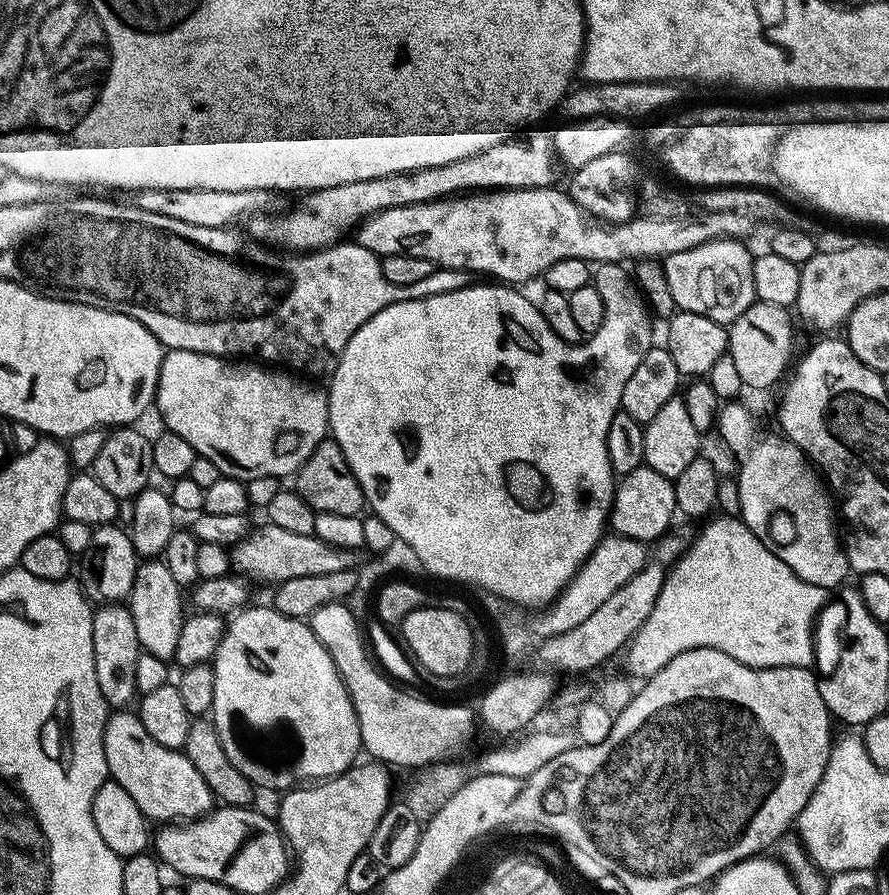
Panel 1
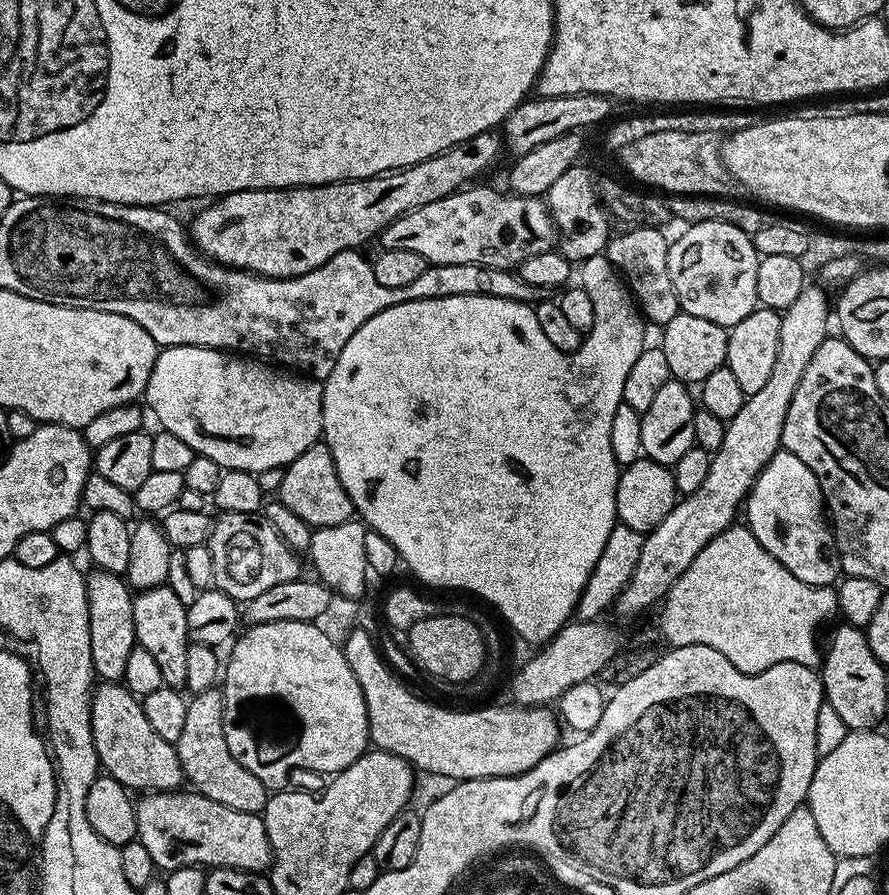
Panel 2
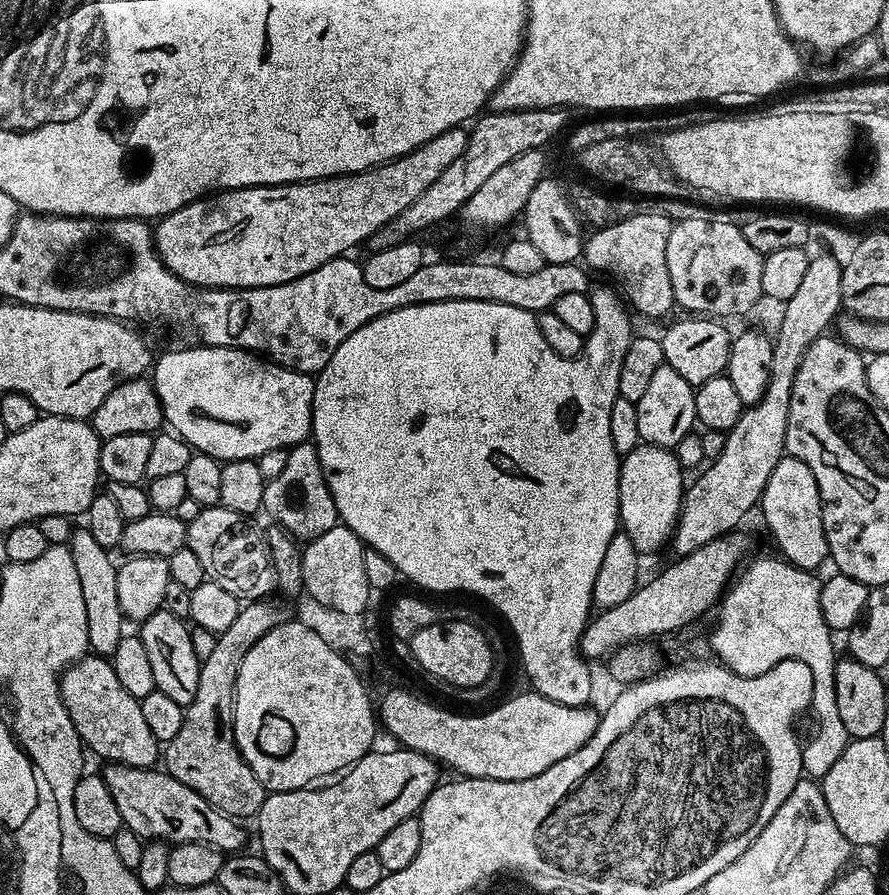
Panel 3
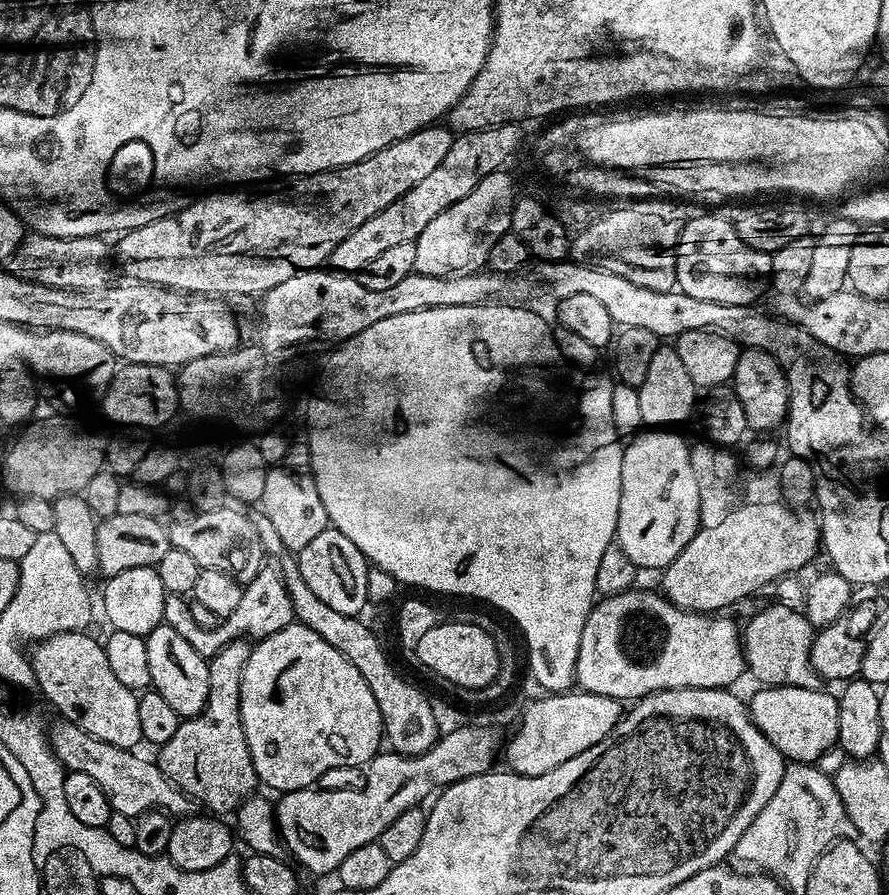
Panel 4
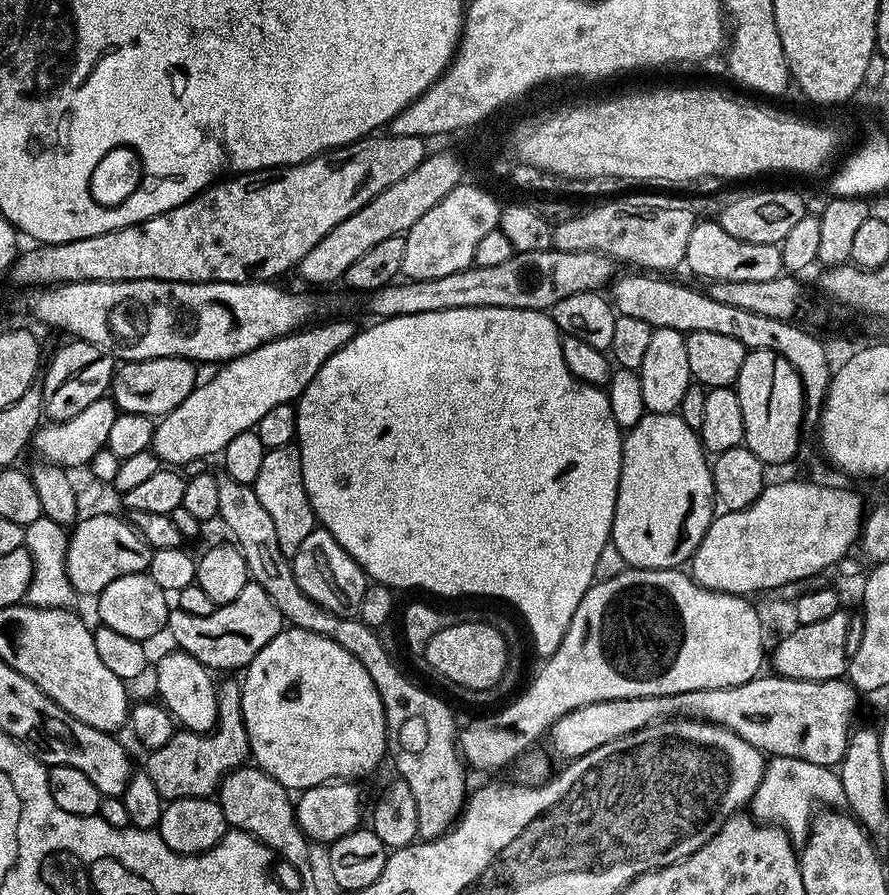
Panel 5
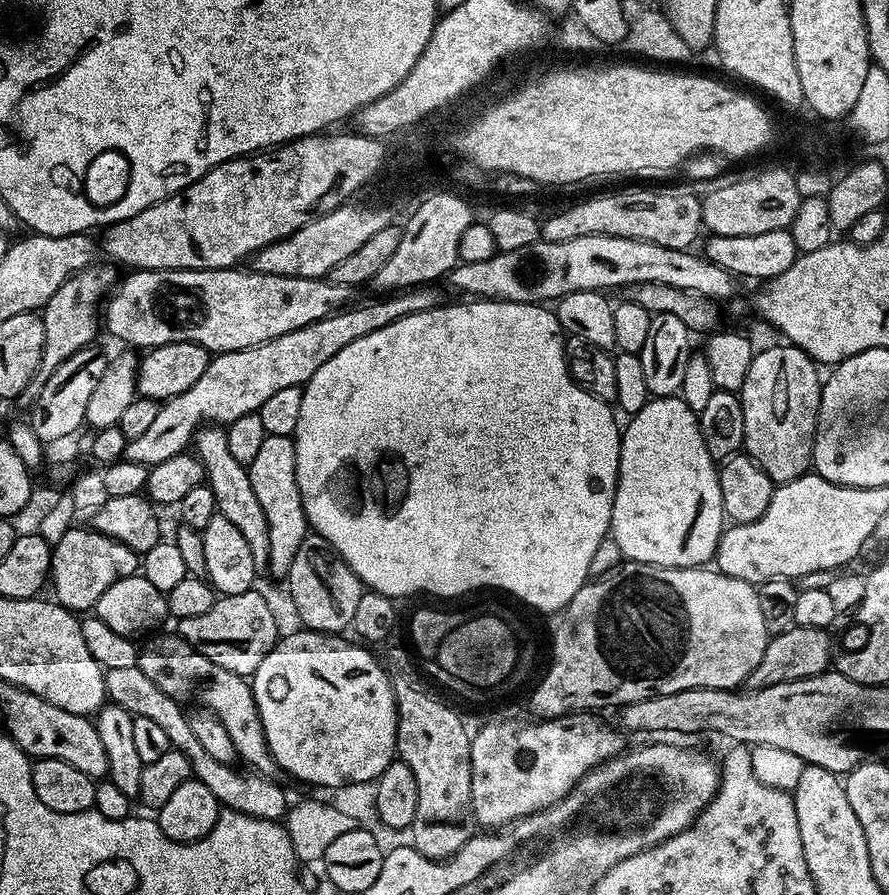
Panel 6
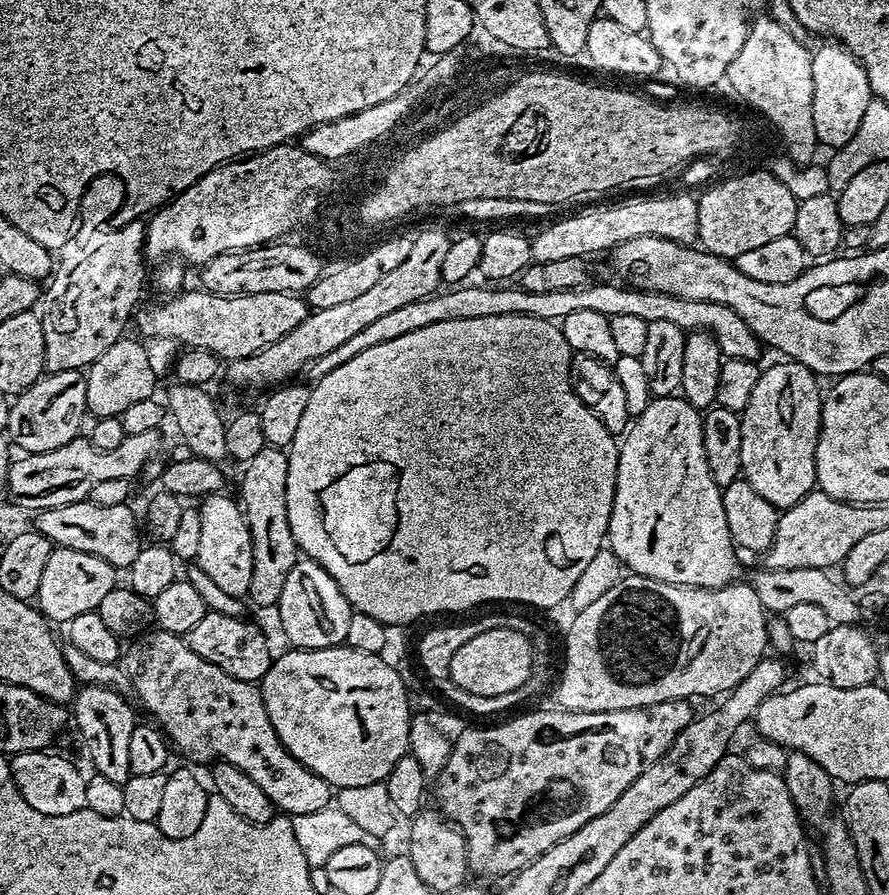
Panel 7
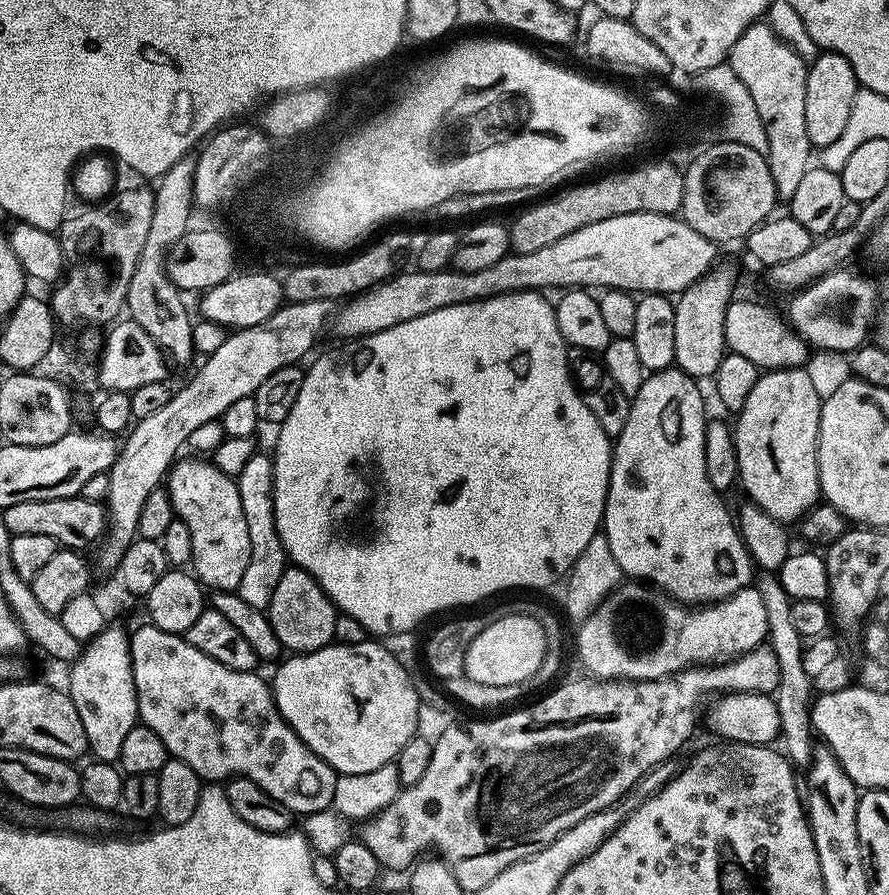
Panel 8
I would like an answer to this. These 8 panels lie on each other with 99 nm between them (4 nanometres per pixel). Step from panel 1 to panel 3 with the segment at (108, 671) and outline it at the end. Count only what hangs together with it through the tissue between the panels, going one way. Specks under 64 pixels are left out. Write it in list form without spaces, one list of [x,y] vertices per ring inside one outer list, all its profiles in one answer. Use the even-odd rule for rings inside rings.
[[[86,526],[77,527],[69,540],[71,558],[77,567],[82,598],[86,607],[89,649],[105,658],[111,657],[124,635],[124,615],[118,603],[117,563],[112,562],[109,549],[98,545]]]

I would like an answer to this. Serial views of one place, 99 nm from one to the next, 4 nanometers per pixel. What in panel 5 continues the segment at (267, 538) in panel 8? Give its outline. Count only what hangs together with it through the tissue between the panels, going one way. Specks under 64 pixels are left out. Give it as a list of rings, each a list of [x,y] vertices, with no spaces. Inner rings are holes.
[[[295,443],[269,448],[262,458],[258,478],[251,484],[258,494],[258,502],[266,506],[266,514],[270,514],[270,519],[274,522],[282,554],[290,558],[298,554],[298,546],[302,546],[302,542],[318,527],[316,515],[310,506],[310,498],[306,494],[306,486],[302,482],[303,465],[299,447]]]

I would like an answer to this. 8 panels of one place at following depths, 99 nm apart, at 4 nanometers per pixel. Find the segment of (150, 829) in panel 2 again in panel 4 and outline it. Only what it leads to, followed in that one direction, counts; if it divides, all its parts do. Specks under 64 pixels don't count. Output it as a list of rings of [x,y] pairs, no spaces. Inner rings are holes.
[[[63,718],[57,721],[46,732],[48,742],[52,745],[52,753],[60,759],[68,772],[90,774],[90,778],[94,778],[94,782],[102,786],[102,794],[106,794],[113,812],[135,818],[144,812],[163,810],[169,817],[180,818],[189,811],[188,797],[181,788],[169,782],[166,774],[162,774],[155,759],[147,760],[146,757],[139,756],[139,751],[130,748],[110,746],[110,742],[102,742],[86,734],[86,730]]]

